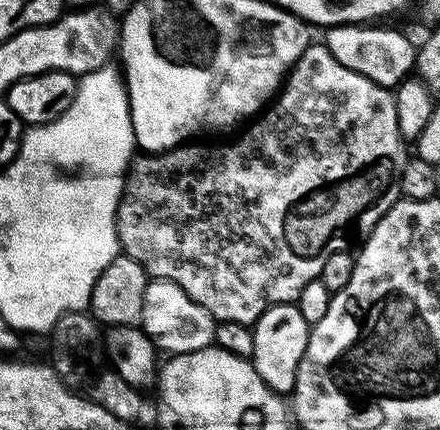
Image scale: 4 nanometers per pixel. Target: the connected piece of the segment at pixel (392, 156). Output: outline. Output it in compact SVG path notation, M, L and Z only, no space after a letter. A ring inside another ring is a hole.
M311 44L298 57L298 62L286 75L276 97L250 124L239 138L231 142L218 142L215 146L183 144L172 150L142 156L146 158L135 157L126 175L126 184L122 188L122 198L114 217L121 253L140 263L151 279L171 282L184 288L186 295L203 306L218 322L252 324L269 306L280 302L297 303L300 292L304 292L308 283L317 279L320 268L324 268L324 260L328 260L332 252L350 250L350 242L365 239L373 232L374 225L399 201L402 194L401 176L408 159L408 146L397 123L395 95L387 87L368 80L368 76L360 76L360 72L344 68L344 64L340 64L340 60L336 60L336 56L332 56L332 52L322 44Z

